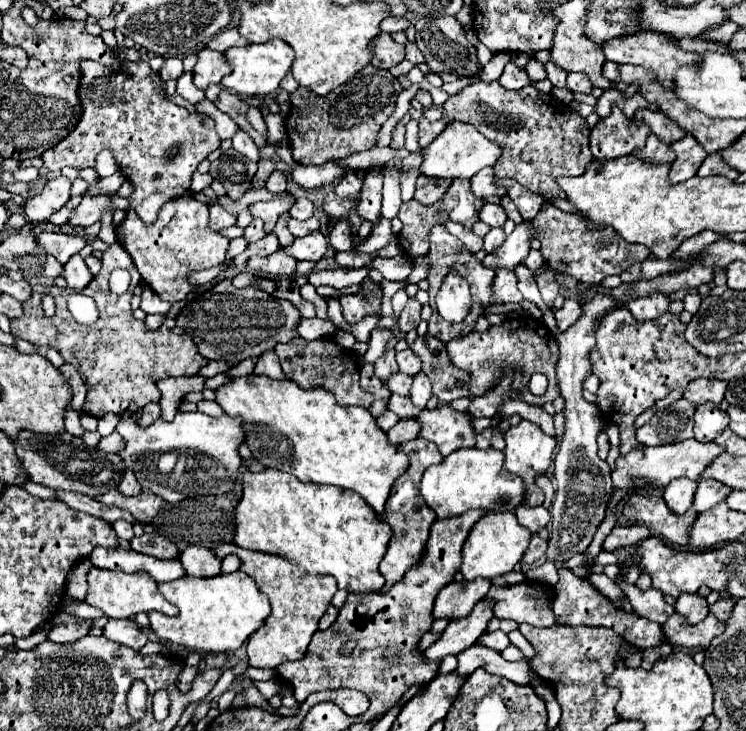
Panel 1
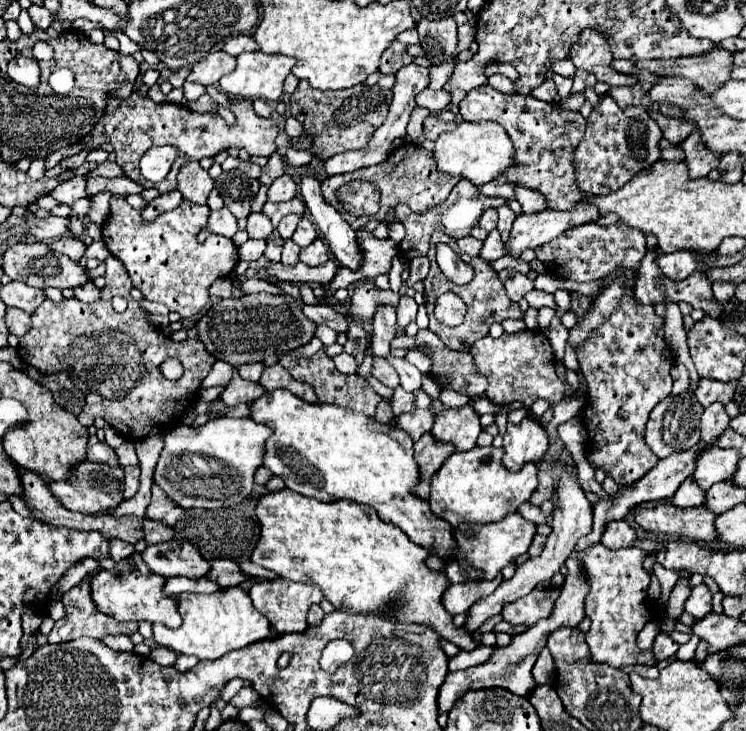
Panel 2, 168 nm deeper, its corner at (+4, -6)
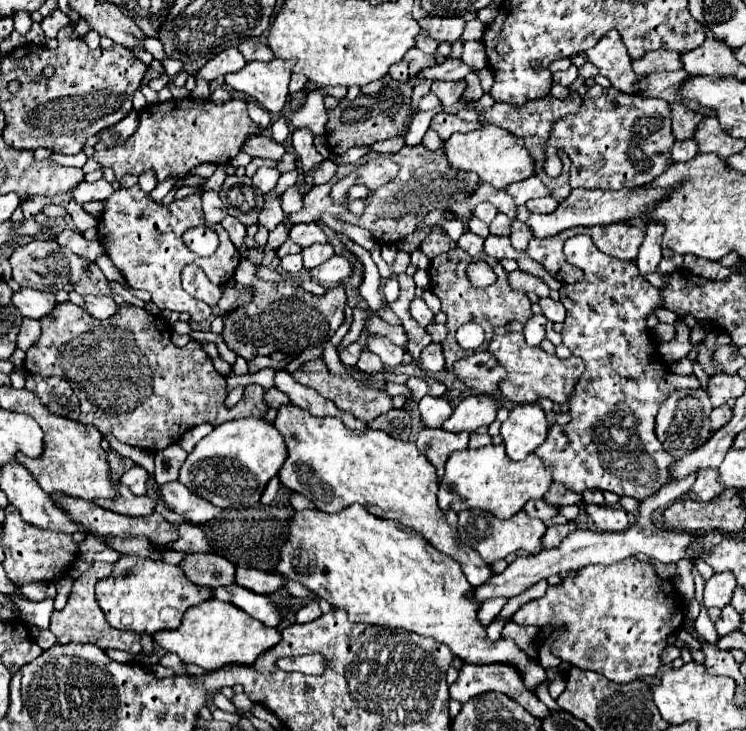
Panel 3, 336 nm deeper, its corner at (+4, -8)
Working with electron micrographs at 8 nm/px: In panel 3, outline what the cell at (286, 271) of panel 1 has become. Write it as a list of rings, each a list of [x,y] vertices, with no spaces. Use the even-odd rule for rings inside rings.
[[[332,256],[328,262],[324,262],[322,266],[316,266],[312,270],[308,270],[310,278],[316,280],[322,286],[332,286],[344,278],[348,278],[352,272],[352,266],[346,258],[342,256]]]

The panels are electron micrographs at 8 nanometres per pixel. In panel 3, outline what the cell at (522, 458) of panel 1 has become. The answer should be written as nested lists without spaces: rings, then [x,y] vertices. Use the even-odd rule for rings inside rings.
[[[518,404],[510,410],[506,422],[502,422],[500,434],[504,438],[506,454],[512,460],[524,460],[546,438],[548,420],[538,404]]]

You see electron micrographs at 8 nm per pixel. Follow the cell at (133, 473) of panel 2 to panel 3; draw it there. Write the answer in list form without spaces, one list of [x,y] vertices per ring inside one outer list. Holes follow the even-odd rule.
[[[134,466],[122,474],[120,482],[126,484],[136,496],[142,496],[146,494],[146,478],[148,478],[148,472],[142,466]]]

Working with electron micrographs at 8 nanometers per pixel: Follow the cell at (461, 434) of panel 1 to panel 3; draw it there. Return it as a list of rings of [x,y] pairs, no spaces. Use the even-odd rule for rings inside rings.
[[[468,396],[464,398],[452,412],[452,416],[442,424],[446,432],[468,432],[472,434],[476,428],[484,424],[492,424],[496,418],[498,400],[492,396]]]

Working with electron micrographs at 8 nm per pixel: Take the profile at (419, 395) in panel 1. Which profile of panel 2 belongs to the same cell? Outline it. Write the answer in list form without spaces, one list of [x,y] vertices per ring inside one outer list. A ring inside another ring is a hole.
[[[388,354],[386,360],[388,360],[388,362],[394,366],[394,370],[398,372],[398,376],[400,376],[400,386],[402,386],[404,390],[412,392],[412,390],[420,388],[420,378],[422,378],[422,374],[418,372],[418,368],[412,368],[410,362],[406,362],[404,358],[396,358],[396,356],[392,356],[392,354]]]

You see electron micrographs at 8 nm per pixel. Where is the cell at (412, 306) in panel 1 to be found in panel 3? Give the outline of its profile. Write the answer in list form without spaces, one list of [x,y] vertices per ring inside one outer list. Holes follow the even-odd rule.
[[[414,298],[412,302],[410,302],[410,316],[420,324],[420,326],[428,326],[430,322],[432,322],[432,318],[434,318],[434,314],[428,310],[428,306],[424,304],[424,300],[422,298]]]

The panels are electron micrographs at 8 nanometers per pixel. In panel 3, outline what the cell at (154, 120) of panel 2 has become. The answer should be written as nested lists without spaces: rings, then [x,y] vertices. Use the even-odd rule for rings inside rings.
[[[232,98],[224,104],[214,104],[210,100],[168,100],[146,106],[140,112],[138,130],[116,148],[96,151],[93,160],[103,168],[112,168],[118,180],[126,174],[140,176],[146,170],[154,170],[158,182],[166,178],[182,178],[194,166],[202,162],[226,164],[230,162],[244,142],[252,136],[260,136],[262,130],[250,120],[246,100]],[[196,106],[196,108],[186,108]],[[204,106],[204,108],[200,108]]]

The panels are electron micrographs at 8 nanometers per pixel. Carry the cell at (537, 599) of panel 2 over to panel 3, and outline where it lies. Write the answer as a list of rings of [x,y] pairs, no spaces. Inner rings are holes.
[[[630,556],[622,562],[602,566],[602,564],[590,564],[576,570],[576,576],[564,578],[556,586],[548,586],[546,594],[540,600],[530,600],[518,612],[512,616],[516,624],[522,626],[564,626],[566,634],[560,636],[554,646],[552,654],[562,658],[564,662],[570,662],[582,670],[594,670],[604,674],[606,678],[628,684],[630,680],[642,678],[642,676],[654,676],[660,668],[660,652],[666,648],[668,634],[676,632],[682,626],[684,620],[684,602],[674,590],[674,584],[668,580],[658,578],[658,574],[652,570],[648,562],[640,562],[638,558]]]

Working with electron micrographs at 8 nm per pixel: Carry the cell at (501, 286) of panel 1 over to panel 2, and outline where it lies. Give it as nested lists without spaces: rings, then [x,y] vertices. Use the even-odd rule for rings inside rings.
[[[514,268],[502,270],[500,272],[500,280],[502,280],[502,284],[504,284],[506,292],[508,292],[508,298],[512,302],[520,302],[524,298],[524,294],[534,288],[534,282],[528,276],[524,276],[518,270],[514,270]]]

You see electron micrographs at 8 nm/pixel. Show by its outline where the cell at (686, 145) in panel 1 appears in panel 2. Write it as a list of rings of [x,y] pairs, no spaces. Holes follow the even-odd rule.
[[[698,128],[680,144],[680,148],[684,148],[684,152],[686,152],[686,162],[688,162],[692,178],[708,176],[714,168],[718,168],[720,158],[722,158],[722,154],[706,148],[706,144],[700,140]]]

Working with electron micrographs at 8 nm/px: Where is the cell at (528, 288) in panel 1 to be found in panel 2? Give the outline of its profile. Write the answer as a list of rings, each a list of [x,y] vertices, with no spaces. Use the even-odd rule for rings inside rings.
[[[532,290],[532,292],[528,292],[528,296],[524,296],[524,298],[526,298],[528,304],[534,306],[534,308],[544,308],[544,306],[548,306],[548,308],[552,308],[552,310],[558,310],[558,306],[556,306],[556,302],[554,302],[554,296],[552,296],[552,294],[546,294],[546,292],[542,292],[542,290]]]

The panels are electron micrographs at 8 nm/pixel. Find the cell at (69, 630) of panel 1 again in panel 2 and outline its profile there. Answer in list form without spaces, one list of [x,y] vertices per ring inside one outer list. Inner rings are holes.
[[[98,570],[90,572],[88,576],[84,576],[84,580],[80,584],[76,584],[68,594],[62,596],[62,604],[66,608],[66,616],[62,620],[58,620],[52,628],[52,632],[48,634],[48,642],[50,644],[60,644],[60,642],[68,642],[68,640],[74,640],[74,638],[82,638],[82,636],[90,636],[90,638],[104,638],[104,636],[118,636],[118,634],[124,634],[124,636],[132,636],[136,630],[138,630],[138,624],[136,622],[118,622],[118,620],[112,620],[112,616],[106,616],[102,614],[92,596],[90,596],[90,580],[92,576],[96,574]]]

